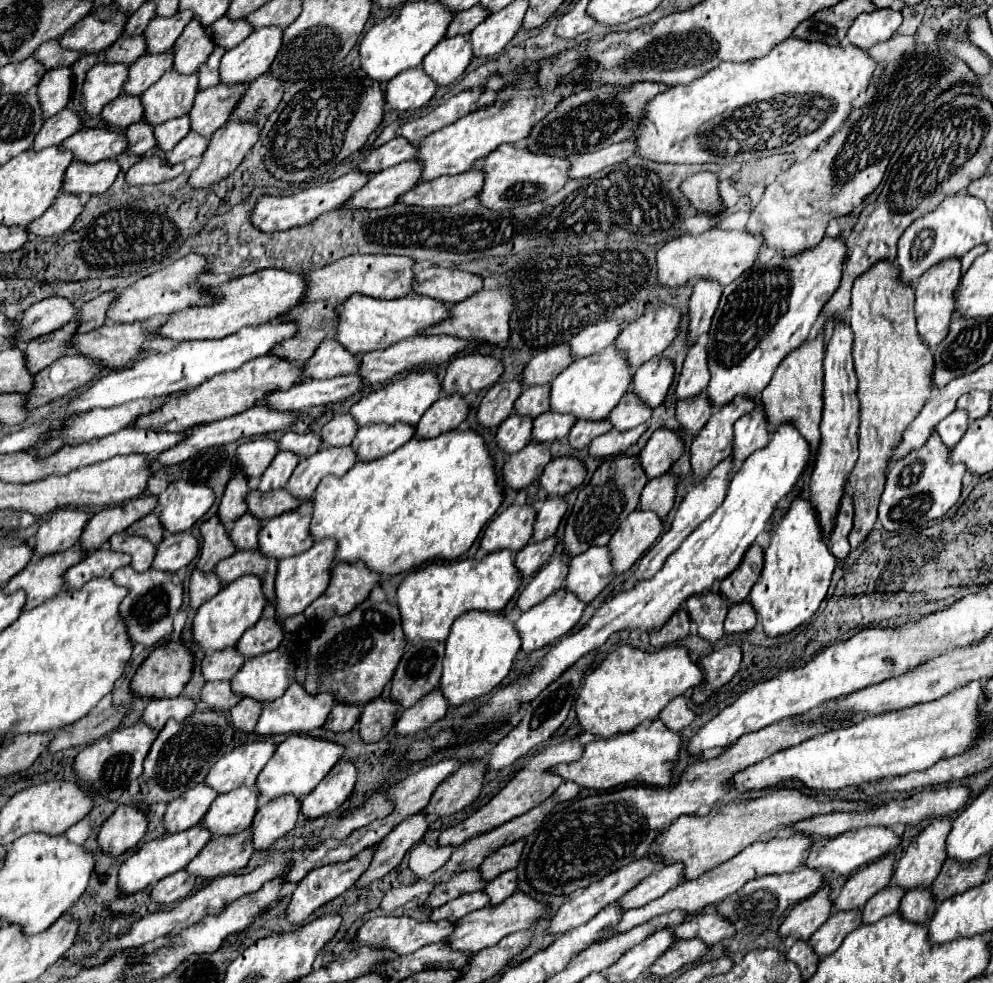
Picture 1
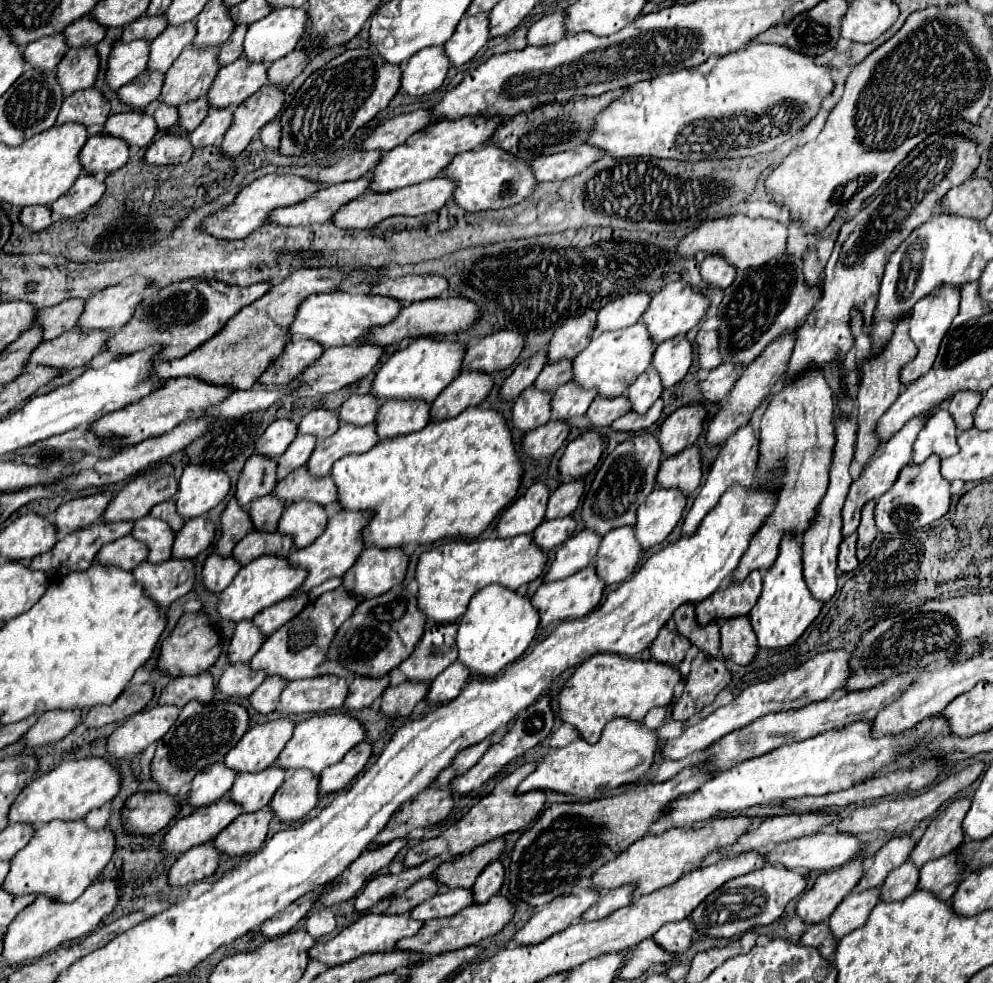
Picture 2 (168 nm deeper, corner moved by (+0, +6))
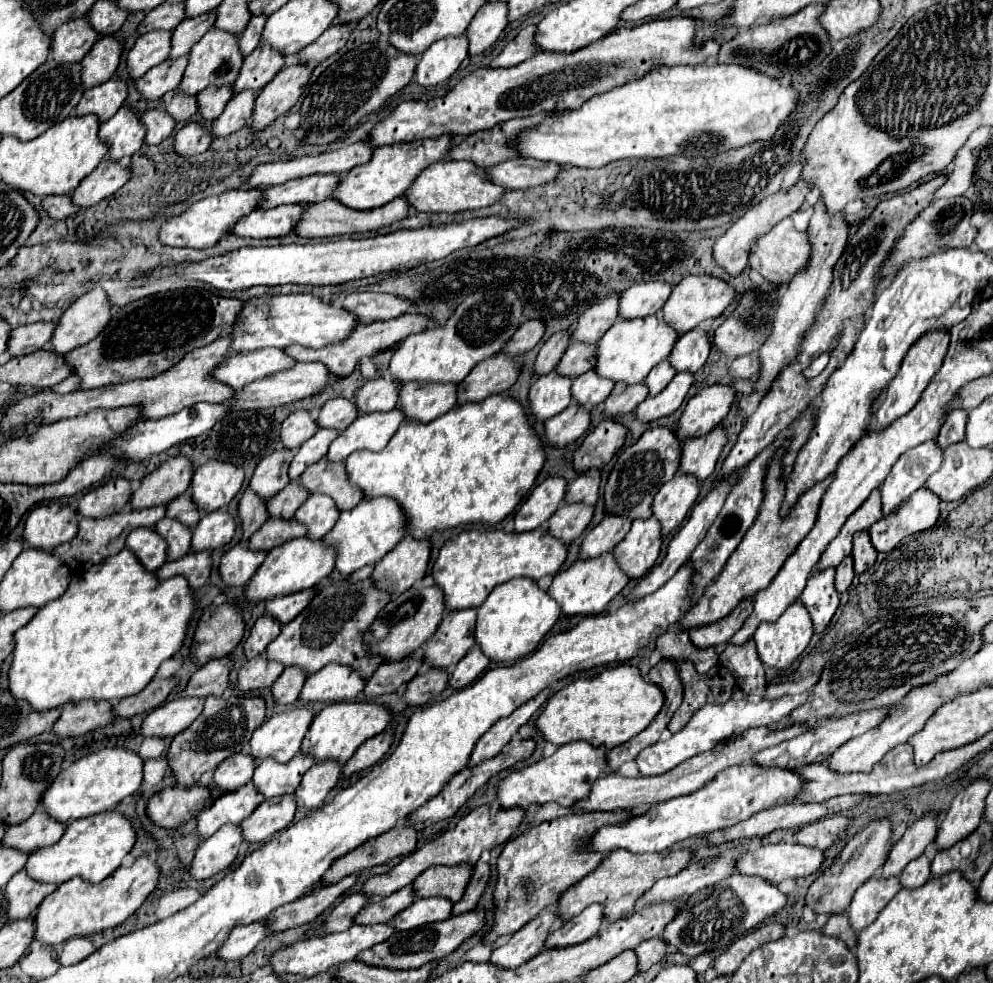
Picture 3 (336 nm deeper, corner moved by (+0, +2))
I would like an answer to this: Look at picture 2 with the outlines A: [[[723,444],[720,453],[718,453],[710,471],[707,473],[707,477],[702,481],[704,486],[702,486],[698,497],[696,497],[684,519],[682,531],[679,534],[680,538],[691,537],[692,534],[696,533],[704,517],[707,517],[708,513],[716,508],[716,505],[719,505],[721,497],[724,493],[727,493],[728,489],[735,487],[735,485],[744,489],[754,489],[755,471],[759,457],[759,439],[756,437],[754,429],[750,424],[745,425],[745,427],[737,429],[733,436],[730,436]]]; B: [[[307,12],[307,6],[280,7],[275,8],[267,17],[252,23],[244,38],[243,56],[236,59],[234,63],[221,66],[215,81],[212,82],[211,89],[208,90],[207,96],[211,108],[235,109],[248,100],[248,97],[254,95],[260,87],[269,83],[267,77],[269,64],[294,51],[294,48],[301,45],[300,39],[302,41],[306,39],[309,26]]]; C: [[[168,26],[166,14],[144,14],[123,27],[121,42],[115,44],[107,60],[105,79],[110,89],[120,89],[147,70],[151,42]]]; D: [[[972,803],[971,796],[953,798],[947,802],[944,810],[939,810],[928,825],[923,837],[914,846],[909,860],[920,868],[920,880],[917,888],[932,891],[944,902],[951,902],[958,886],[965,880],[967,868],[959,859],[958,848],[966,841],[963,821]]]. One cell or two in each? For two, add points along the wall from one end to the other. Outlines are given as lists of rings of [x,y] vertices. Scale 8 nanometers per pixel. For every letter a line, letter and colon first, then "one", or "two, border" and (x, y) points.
A: one
B: two, border (243, 56), (253, 62), (261, 61), (268, 64)
C: two, border (121, 42), (138, 38), (150, 42)
D: two, border (957, 850), (951, 850), (942, 856), (931, 858), (920, 868)

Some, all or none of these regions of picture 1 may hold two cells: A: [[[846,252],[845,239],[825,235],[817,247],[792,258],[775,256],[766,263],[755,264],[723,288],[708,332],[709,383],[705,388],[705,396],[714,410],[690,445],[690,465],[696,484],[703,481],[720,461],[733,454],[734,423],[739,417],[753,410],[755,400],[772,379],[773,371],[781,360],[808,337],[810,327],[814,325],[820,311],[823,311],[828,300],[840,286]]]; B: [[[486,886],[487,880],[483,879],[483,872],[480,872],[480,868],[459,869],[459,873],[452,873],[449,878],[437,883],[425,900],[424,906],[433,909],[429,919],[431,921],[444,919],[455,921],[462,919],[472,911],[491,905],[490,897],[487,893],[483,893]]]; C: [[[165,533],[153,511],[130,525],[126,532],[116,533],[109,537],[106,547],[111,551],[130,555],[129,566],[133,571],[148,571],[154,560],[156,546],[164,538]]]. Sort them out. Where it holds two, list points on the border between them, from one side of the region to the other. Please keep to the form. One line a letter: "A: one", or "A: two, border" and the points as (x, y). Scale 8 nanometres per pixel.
A: two, border (754, 400), (739, 396), (726, 405), (714, 409)
B: two, border (483, 891), (467, 892), (432, 908)
C: two, border (124, 532), (143, 537), (155, 546)

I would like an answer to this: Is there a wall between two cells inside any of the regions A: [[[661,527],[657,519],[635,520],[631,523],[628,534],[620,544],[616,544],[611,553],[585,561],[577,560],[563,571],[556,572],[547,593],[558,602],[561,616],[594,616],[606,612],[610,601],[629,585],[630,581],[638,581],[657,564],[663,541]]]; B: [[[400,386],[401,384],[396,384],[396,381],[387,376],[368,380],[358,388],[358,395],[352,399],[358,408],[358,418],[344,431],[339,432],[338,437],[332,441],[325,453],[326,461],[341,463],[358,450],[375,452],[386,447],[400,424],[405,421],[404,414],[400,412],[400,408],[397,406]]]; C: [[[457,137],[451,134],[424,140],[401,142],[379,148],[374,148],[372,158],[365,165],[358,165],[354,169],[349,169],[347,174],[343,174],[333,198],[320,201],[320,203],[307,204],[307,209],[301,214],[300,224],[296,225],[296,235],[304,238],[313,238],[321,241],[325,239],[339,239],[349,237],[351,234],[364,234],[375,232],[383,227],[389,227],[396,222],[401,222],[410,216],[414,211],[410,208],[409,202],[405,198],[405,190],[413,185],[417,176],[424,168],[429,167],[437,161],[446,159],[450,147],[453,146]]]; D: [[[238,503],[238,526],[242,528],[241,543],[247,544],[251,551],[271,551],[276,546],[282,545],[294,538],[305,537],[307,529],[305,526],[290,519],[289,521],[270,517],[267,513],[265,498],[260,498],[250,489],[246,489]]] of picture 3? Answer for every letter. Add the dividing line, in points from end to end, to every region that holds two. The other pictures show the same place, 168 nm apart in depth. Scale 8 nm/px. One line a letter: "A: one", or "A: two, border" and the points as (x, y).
A: two, border (611, 552), (618, 567), (629, 581)
B: two, border (396, 406), (385, 412), (374, 411), (359, 414)
C: two, border (404, 196), (400, 195), (383, 205), (366, 209), (352, 208), (333, 198)
D: two, border (269, 516), (246, 540), (247, 543)

